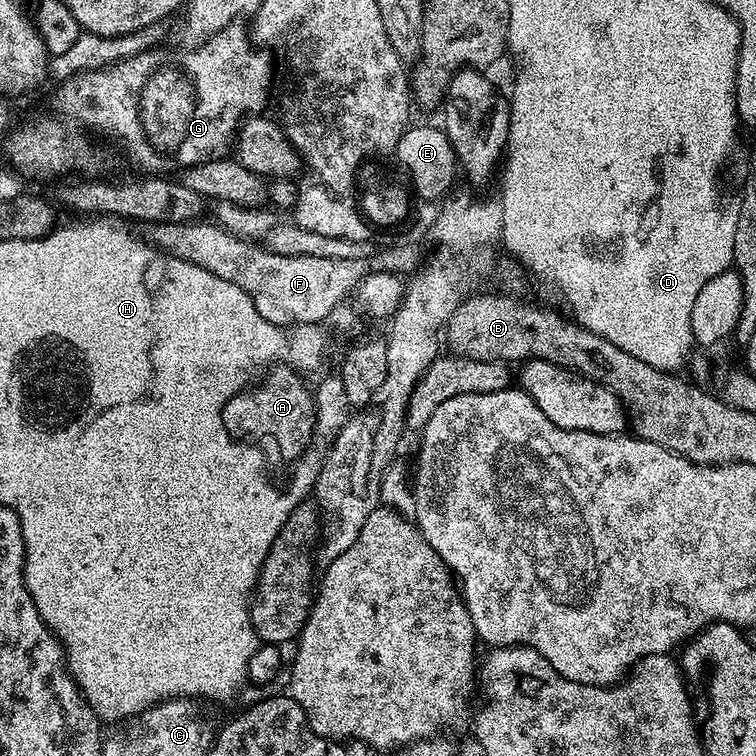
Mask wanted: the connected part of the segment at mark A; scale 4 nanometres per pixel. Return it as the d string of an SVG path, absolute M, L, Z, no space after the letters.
M288 366L273 367L271 371L269 371L267 375L263 377L263 379L264 378L265 380L261 382L260 388L249 387L247 390L241 390L237 392L234 398L230 398L230 402L226 402L226 406L222 410L222 422L225 423L226 430L229 431L229 434L234 437L241 436L244 438L254 438L250 436L265 436L266 439L273 440L273 442L276 443L277 450L280 451L281 458L284 460L288 460L287 462L295 462L297 459L299 459L299 457L303 454L303 452L307 450L308 443L311 442L312 431L314 430L315 426L316 401L314 399L313 393L310 391L310 388L308 390L307 386L304 385L302 381L300 381L300 378L302 378L301 373L299 371L293 370L291 367Z

